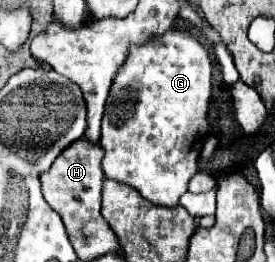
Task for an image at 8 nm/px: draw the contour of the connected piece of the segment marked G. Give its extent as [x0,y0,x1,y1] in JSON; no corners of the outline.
[100,29,212,207]

